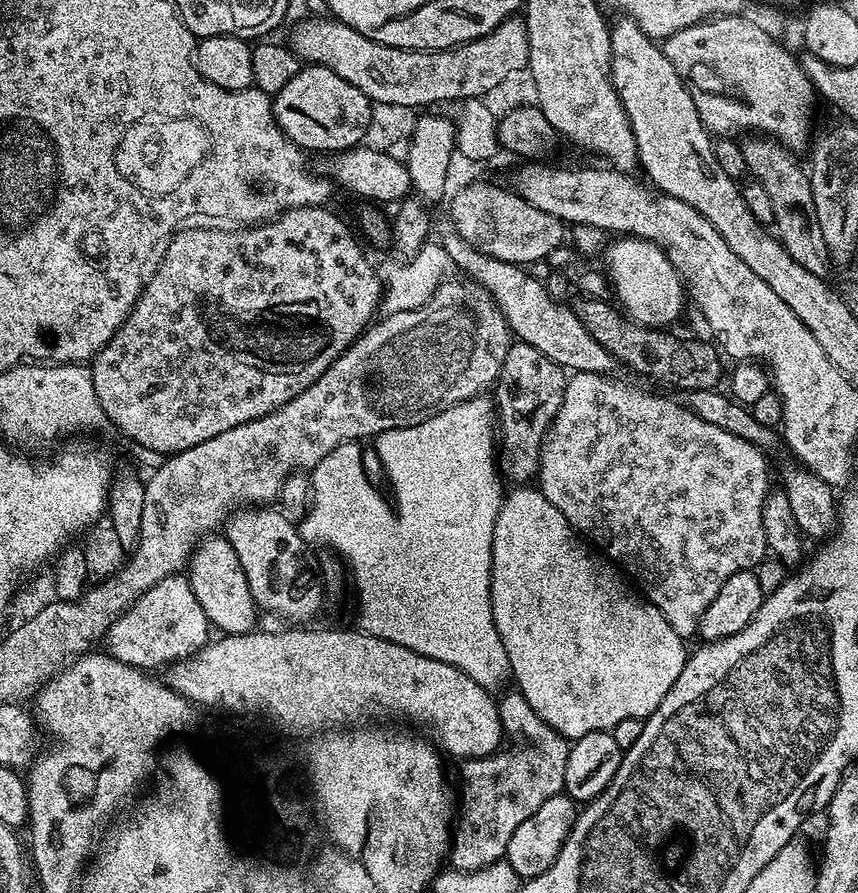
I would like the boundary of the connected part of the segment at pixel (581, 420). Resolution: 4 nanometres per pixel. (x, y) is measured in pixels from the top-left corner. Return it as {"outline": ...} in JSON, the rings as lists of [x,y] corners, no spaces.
{"outline":[[[578,372],[567,377],[562,406],[554,418],[552,427],[548,430],[548,436],[544,439],[544,445],[540,451],[538,487],[547,500],[554,502],[554,506],[562,510],[566,522],[570,522],[570,526],[576,533],[585,541],[595,545],[613,564],[623,569],[635,581],[646,599],[654,606],[658,606],[658,610],[662,610],[666,622],[670,622],[670,627],[674,629],[674,634],[685,638],[695,637],[702,614],[706,614],[706,606],[714,602],[714,594],[722,590],[722,582],[726,582],[730,574],[738,574],[749,566],[759,565],[760,561],[765,559],[762,510],[764,500],[770,491],[768,460],[764,457],[767,455],[750,442],[708,444],[708,448],[704,448],[704,444],[688,444],[688,416],[672,416],[672,412],[664,408],[664,394],[647,392],[644,388],[635,388],[624,380],[615,380],[616,378],[612,374],[594,374],[593,372]]]}

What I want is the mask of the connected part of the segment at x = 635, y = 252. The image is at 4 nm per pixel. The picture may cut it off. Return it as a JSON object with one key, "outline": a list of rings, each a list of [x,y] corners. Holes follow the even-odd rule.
{"outline":[[[624,236],[607,245],[608,270],[606,276],[614,289],[615,299],[628,319],[650,328],[672,326],[686,304],[686,288],[680,275],[657,244],[635,236]],[[612,244],[612,245],[611,245]],[[620,299],[620,300],[619,300]]]}

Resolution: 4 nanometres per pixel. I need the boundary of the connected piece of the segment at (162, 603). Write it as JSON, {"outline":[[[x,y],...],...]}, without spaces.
{"outline":[[[184,574],[162,578],[146,594],[139,596],[121,616],[110,625],[106,633],[106,651],[108,655],[118,658],[118,662],[126,662],[130,666],[141,670],[163,669],[176,660],[185,660],[199,652],[205,644],[209,643],[210,625],[202,606],[198,606],[198,598],[194,598],[194,590],[188,584],[188,577]]]}

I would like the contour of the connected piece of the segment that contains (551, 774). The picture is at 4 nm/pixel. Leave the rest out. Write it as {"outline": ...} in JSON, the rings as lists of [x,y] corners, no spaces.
{"outline":[[[554,729],[548,732],[548,752],[544,753],[541,761],[531,765],[513,764],[505,767],[500,763],[498,757],[493,754],[483,758],[468,758],[463,761],[460,768],[460,776],[468,785],[464,788],[464,793],[458,796],[458,819],[454,824],[452,842],[450,845],[450,864],[452,868],[457,868],[462,872],[470,870],[482,870],[494,862],[504,859],[506,846],[510,846],[510,837],[514,835],[514,830],[546,802],[546,798],[554,798],[564,792],[564,779],[566,778],[566,758],[570,744],[563,736],[559,736]]]}

